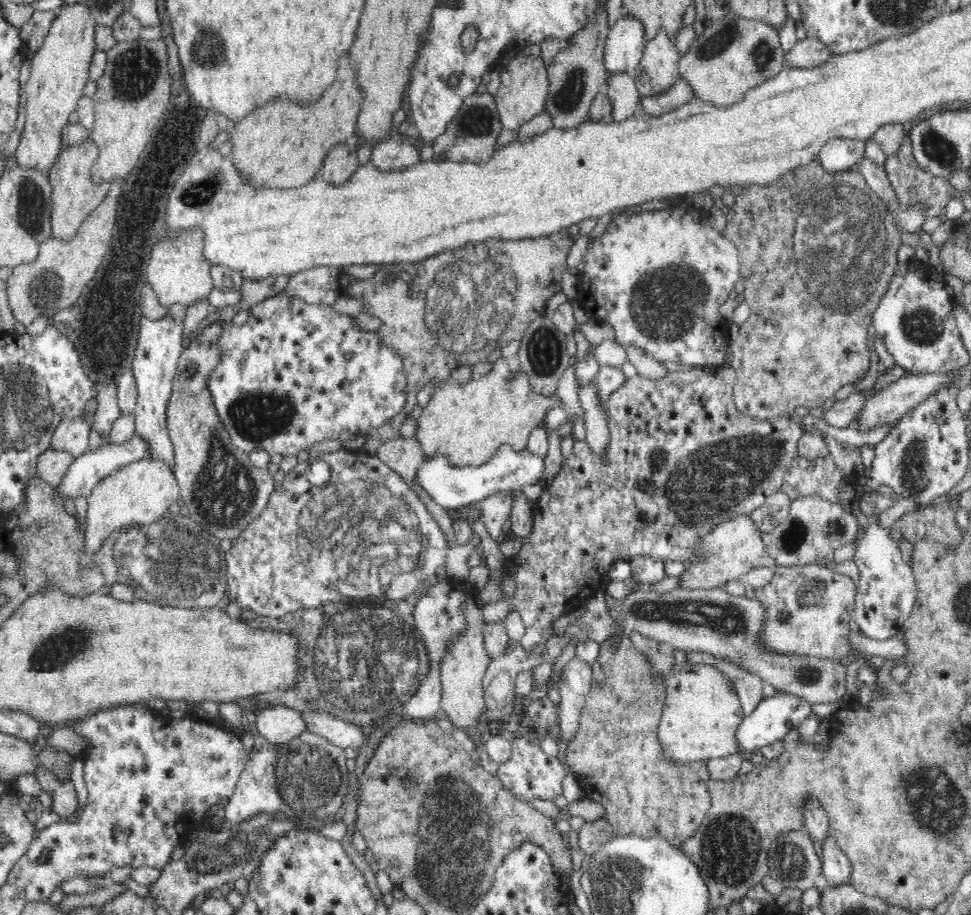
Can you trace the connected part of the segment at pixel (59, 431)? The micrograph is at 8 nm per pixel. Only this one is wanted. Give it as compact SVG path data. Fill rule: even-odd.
M82 416L64 420L50 436L48 452L67 451L75 457L80 457L89 448L89 435L92 430L92 418Z

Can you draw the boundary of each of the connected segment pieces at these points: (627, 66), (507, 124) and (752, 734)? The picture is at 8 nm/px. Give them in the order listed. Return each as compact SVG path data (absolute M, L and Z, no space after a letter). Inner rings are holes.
M622 13L607 32L605 62L610 71L633 71L642 58L646 44L646 29L640 18Z
M518 52L508 64L500 66L500 86L496 90L494 101L502 126L509 130L517 130L527 120L542 112L549 92L549 80L546 64L540 56Z
M778 693L763 697L758 706L745 716L738 726L736 737L740 741L740 753L750 753L756 748L782 740L790 730L798 728L798 725L810 714L811 705L798 696Z

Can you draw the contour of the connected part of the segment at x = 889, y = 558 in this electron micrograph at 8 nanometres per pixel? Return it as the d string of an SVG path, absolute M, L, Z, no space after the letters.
M876 514L867 518L870 524L858 540L853 558L859 570L859 580L852 618L865 637L888 640L896 637L898 632L905 631L905 622L915 603L916 579L913 570L902 558L899 544L891 536L890 528L884 528Z

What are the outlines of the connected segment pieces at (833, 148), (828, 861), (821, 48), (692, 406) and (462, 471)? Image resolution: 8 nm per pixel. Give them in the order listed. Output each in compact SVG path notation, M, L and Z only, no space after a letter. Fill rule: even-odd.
M832 138L818 153L817 160L830 174L854 171L866 158L866 142Z
M828 833L822 840L820 854L822 854L822 869L826 881L830 884L851 883L850 861L840 849L836 837Z
M806 37L799 40L784 54L784 65L787 68L810 68L820 66L833 54L818 39Z
M731 366L684 370L684 372L668 371L662 378L652 379L640 374L628 378L624 384L614 390L606 403L607 416L609 419L609 440L604 446L604 454L597 455L592 450L588 442L584 440L574 440L572 444L572 452L570 456L565 458L561 463L560 472L548 483L543 485L543 491L536 502L533 502L533 524L534 531L527 544L522 546L519 553L507 558L505 568L508 573L512 573L516 577L516 596L512 600L507 600L500 596L498 602L488 604L482 608L483 619L486 624L492 622L504 622L506 616L516 610L521 615L525 626L525 634L520 644L526 649L531 649L536 643L546 642L549 638L556 636L552 632L550 625L560 616L564 615L564 610L568 604L584 603L587 599L588 588L596 588L596 584L600 584L599 578L606 573L611 563L618 560L628 561L634 555L650 555L661 559L662 561L684 562L684 558L690 558L693 552L696 554L700 549L696 549L697 539L703 534L708 534L721 522L726 522L738 515L751 516L752 512L760 508L764 504L766 497L783 485L783 478L788 466L797 454L798 440L803 436L802 428L788 420L788 428L774 428L772 430L772 422L768 420L756 420L751 415L742 413L735 406L733 386L736 382L736 371Z
M504 442L492 454L490 460L486 460L480 466L457 466L452 463L446 452L436 452L434 456L422 456L418 468L416 468L415 484L421 488L438 506L445 509L459 509L460 507L470 506L473 502L478 502L492 496L506 492L516 494L524 488L526 484L538 484L543 477L544 460L531 454L527 448L514 449L514 445L510 442Z

